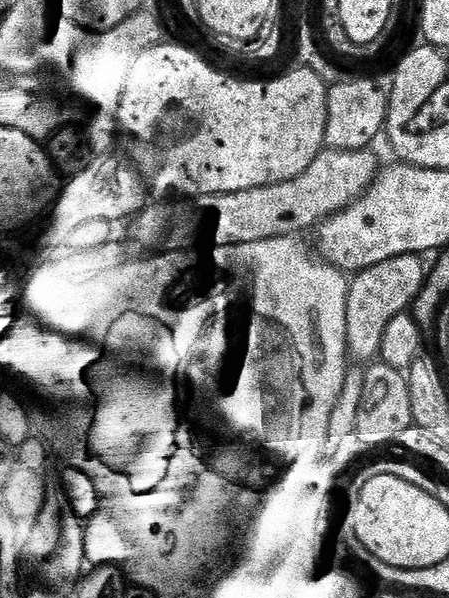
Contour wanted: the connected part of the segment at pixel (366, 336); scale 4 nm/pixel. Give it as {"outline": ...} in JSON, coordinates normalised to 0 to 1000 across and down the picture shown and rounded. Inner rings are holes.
{"outline":[[[933,425],[886,428],[788,457],[773,485],[773,585],[788,600],[793,595],[800,602],[833,604],[842,597],[857,545],[866,545],[884,525],[909,520],[942,482],[953,458],[942,435]]]}

